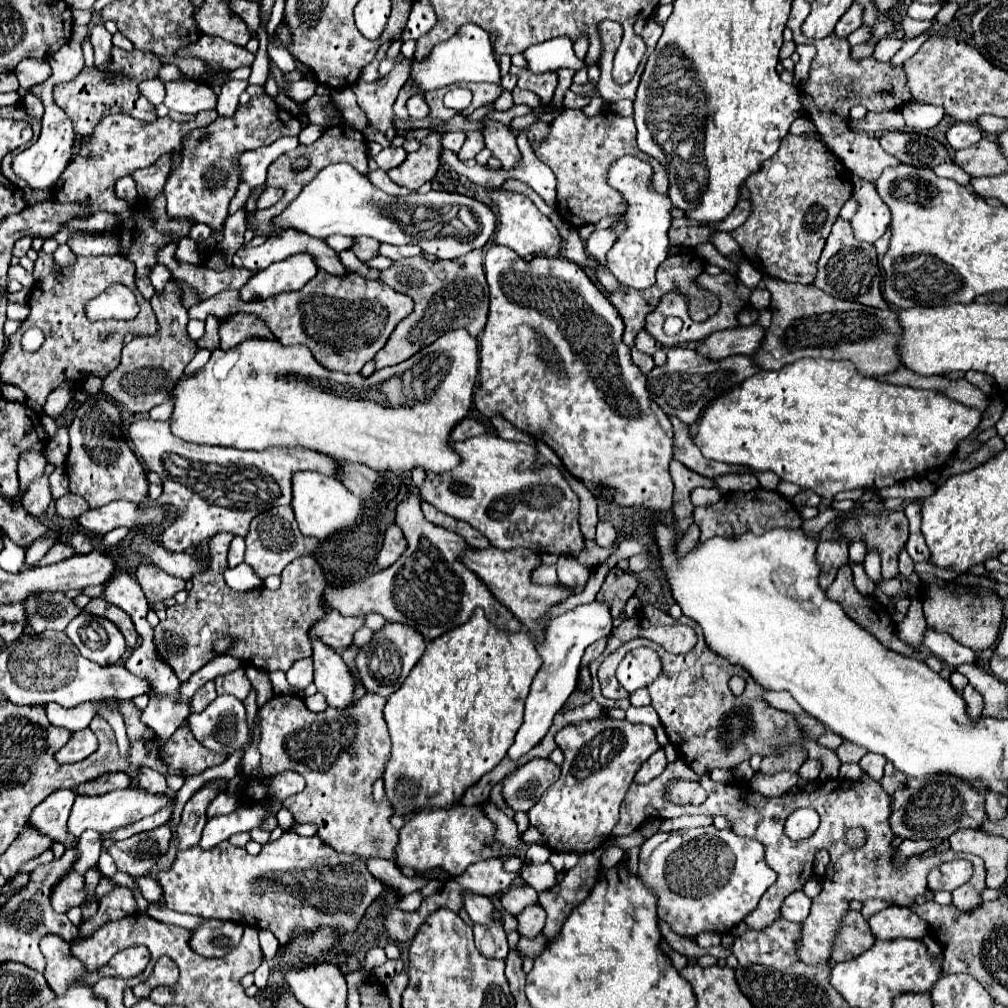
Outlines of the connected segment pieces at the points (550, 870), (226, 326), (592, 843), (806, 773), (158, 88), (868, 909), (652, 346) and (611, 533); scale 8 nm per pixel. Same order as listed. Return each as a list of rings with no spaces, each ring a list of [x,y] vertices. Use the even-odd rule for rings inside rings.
[[[549,861],[539,865],[525,864],[521,868],[520,876],[529,886],[537,892],[548,890],[557,883],[557,872]]]
[[[233,313],[221,319],[219,323],[219,335],[221,335],[221,349],[233,349],[237,343],[243,343],[245,339],[261,337],[261,339],[275,339],[269,327],[257,319],[253,313]]]
[[[599,717],[593,721],[581,721],[577,725],[563,727],[555,735],[555,741],[557,741],[557,747],[565,755],[565,761],[561,763],[561,777],[535,803],[533,811],[529,811],[531,823],[529,823],[529,829],[523,833],[523,841],[529,845],[531,843],[547,845],[551,851],[575,851],[575,853],[595,851],[609,839],[609,833],[619,819],[621,801],[635,773],[645,763],[645,759],[649,759],[659,749],[659,743],[655,739],[655,729],[651,725]]]
[[[807,759],[799,769],[799,775],[807,781],[815,781],[819,777],[819,773],[821,773],[821,761],[819,759]]]
[[[147,79],[143,83],[139,83],[141,95],[145,95],[153,105],[161,105],[165,99],[165,87],[159,79]]]
[[[869,899],[869,901],[865,901],[865,903],[863,903],[861,913],[863,913],[863,917],[867,919],[867,917],[871,917],[873,913],[877,913],[877,911],[881,911],[881,909],[889,907],[889,905],[893,905],[893,903],[887,903],[887,901],[877,901],[877,899]]]
[[[643,329],[641,333],[637,333],[637,339],[635,339],[635,347],[639,349],[639,351],[643,351],[643,353],[649,353],[649,355],[653,355],[655,351],[657,351],[657,341]]]
[[[599,521],[597,525],[597,535],[595,535],[595,545],[599,547],[611,547],[615,543],[615,529],[607,521]]]

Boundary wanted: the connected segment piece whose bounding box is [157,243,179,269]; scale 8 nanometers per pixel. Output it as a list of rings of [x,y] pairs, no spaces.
[[[171,243],[171,245],[165,245],[163,249],[159,249],[159,253],[157,253],[157,257],[159,257],[159,263],[163,263],[167,269],[169,267],[173,267],[175,263],[179,263],[179,261],[175,261],[173,259],[173,255],[175,255],[175,245]]]

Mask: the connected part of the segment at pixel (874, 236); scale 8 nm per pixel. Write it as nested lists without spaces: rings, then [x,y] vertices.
[[[869,181],[855,183],[853,199],[859,205],[855,215],[849,219],[853,227],[853,235],[859,241],[875,243],[889,227],[889,221],[891,221],[889,207],[885,207],[885,203],[875,191],[875,185]]]

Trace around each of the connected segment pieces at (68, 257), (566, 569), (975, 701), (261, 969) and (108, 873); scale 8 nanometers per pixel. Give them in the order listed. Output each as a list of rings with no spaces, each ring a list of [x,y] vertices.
[[[59,245],[55,249],[53,257],[55,257],[55,263],[59,263],[59,265],[71,265],[71,263],[75,263],[75,255],[73,255],[73,251],[67,245]]]
[[[563,555],[557,561],[557,575],[559,575],[559,583],[567,585],[567,587],[583,587],[589,579],[589,569],[585,569],[583,565],[579,565],[571,555]]]
[[[967,685],[963,691],[963,699],[967,703],[967,717],[977,721],[977,715],[981,715],[981,695],[971,685]]]
[[[263,955],[260,966],[254,972],[254,984],[259,989],[265,988],[268,984],[270,973],[271,967],[265,955]]]
[[[105,841],[105,843],[103,843],[101,857],[99,857],[99,869],[101,869],[101,873],[105,873],[105,877],[113,877],[113,875],[117,873],[117,867],[108,853],[108,848],[111,843],[113,843],[113,841]]]

